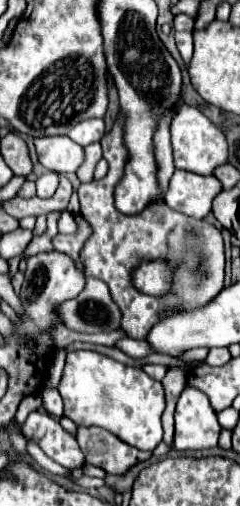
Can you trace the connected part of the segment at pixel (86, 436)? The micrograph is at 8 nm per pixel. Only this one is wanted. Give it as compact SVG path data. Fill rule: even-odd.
M79 426L77 442L85 452L87 464L101 466L107 474L125 474L133 464L151 456L151 452L133 448L99 426Z

